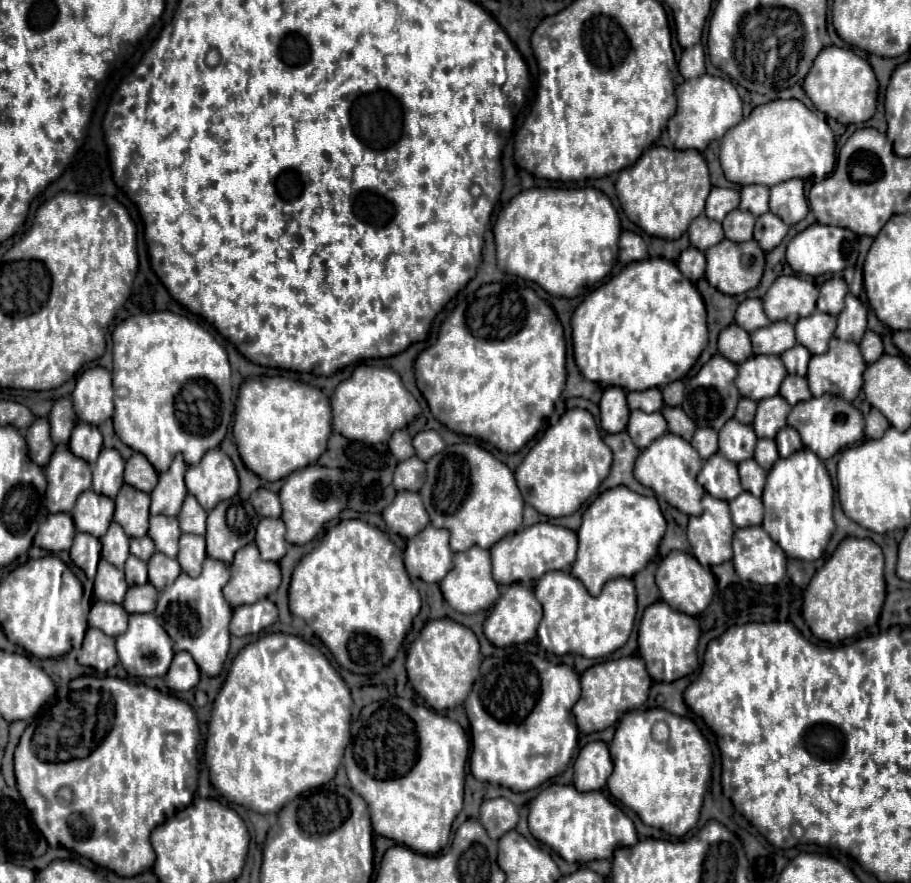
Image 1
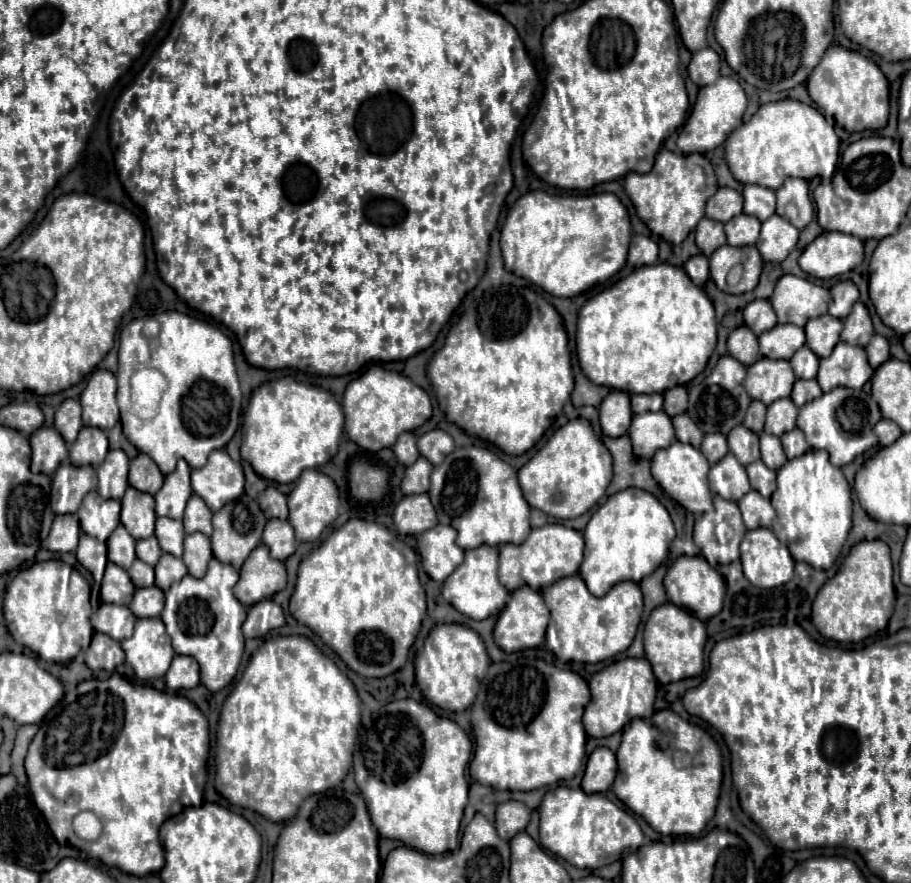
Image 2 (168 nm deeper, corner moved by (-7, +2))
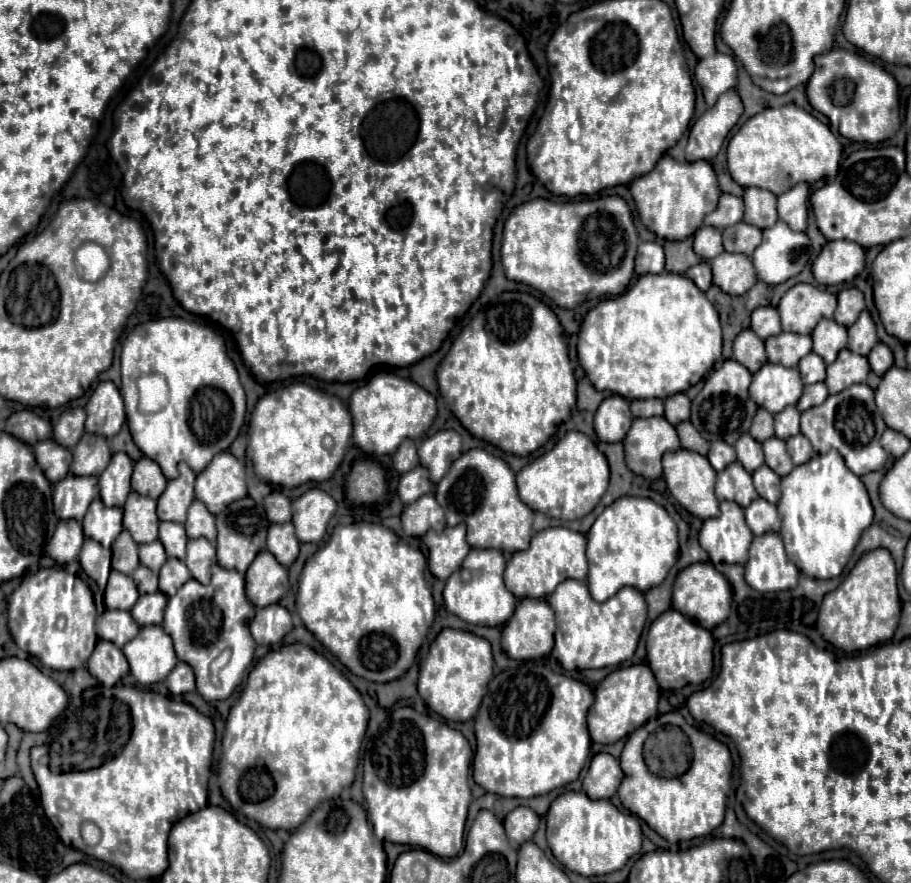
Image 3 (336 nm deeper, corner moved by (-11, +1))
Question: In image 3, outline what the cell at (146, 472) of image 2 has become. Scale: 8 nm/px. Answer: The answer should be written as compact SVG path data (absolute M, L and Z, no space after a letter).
M141 458L135 462L131 486L135 492L149 496L149 498L159 498L167 486L167 478L161 474L161 468L151 460L151 458Z

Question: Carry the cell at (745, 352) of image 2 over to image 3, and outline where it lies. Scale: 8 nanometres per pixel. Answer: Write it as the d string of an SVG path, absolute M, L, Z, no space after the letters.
M749 328L739 332L733 342L733 358L741 362L749 372L757 372L767 362L763 340L757 338L757 334L753 334Z

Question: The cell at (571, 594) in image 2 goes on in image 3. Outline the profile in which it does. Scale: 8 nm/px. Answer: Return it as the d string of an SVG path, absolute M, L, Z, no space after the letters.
M565 580L547 598L553 606L557 631L551 657L566 671L598 669L615 666L635 654L639 636L647 622L647 604L643 592L633 586L621 588L607 602L595 602L589 596L587 584L581 580Z

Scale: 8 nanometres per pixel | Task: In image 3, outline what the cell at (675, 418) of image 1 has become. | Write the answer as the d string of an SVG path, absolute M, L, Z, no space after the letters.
M689 420L679 422L675 428L677 428L679 440L681 440L681 448L687 448L687 450L693 450L699 454L707 454L709 442L705 438L701 438L701 434L697 434L695 426Z

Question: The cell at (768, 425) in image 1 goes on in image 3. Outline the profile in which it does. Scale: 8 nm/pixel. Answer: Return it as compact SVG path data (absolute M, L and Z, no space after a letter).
M787 406L775 416L775 436L787 440L789 436L799 434L799 410L795 406Z

